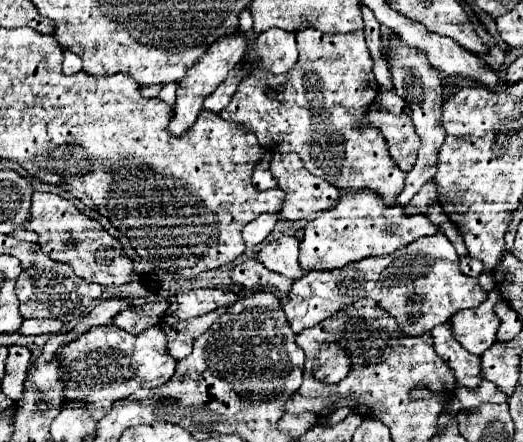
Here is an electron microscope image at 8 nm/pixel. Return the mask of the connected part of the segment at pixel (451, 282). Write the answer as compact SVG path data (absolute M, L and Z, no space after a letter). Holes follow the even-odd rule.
M443 232L433 236L425 236L407 244L405 248L379 256L379 258L363 258L351 262L339 270L329 272L307 272L303 278L293 282L291 294L283 306L287 322L295 334L305 328L319 324L321 320L333 316L333 312L353 304L359 298L373 298L383 310L397 318L401 332L425 334L437 324L451 320L451 316L463 308L475 308L485 300L487 292L481 290L477 278L465 276L459 270L459 256ZM409 296L421 296L421 302L409 304ZM413 306L419 306L419 312L413 312ZM413 318L415 322L409 322Z

